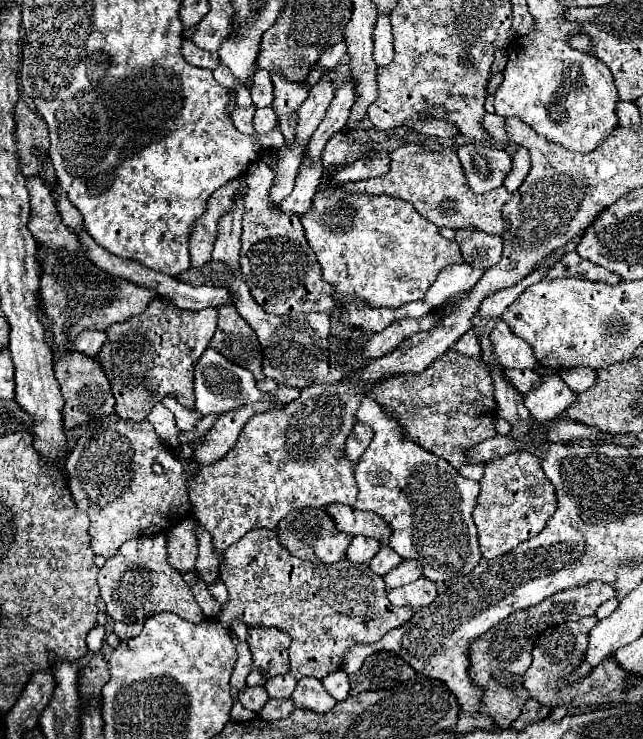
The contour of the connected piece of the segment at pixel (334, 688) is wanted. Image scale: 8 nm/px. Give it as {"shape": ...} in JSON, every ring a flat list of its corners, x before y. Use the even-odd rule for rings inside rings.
{"shape":[[335,671,335,673,329,673,325,679,323,679,323,685,325,689,335,697,335,699,347,699,349,695,349,677,343,673,343,671]]}

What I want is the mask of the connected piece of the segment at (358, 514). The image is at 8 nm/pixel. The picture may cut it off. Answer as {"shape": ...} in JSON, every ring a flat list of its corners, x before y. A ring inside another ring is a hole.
{"shape":[[325,505,325,511,335,521,337,529,341,533,347,533,347,535,353,535,353,537,355,535,371,537,371,539,377,539,379,543,387,545,391,529,375,513,361,511,361,509,349,507,349,505]]}

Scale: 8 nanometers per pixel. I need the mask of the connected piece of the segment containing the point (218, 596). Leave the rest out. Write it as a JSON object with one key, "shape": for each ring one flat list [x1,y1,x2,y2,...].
{"shape":[[215,579,211,585,209,585,209,593,211,593,211,597,213,597,215,601,219,601,219,603,221,603,221,607,225,607,225,603,229,601,225,585,223,585,221,581,217,581,217,579]]}

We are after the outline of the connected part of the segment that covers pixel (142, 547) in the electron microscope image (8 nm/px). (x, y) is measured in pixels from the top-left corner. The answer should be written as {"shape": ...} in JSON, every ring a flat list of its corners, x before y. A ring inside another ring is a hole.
{"shape":[[161,533,125,541,117,549,117,555,107,559,105,565,99,569,99,589,101,599,107,607,107,615,113,621,143,623,147,617,165,611,171,611,191,623,201,623,205,619,201,607,193,599,191,587,183,581,181,573,177,573,177,569,169,565,165,537]]}

